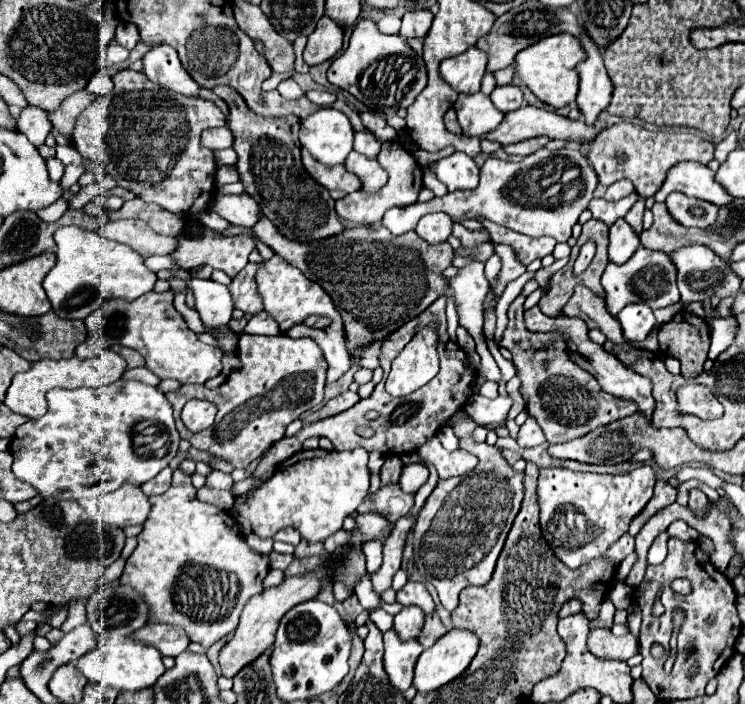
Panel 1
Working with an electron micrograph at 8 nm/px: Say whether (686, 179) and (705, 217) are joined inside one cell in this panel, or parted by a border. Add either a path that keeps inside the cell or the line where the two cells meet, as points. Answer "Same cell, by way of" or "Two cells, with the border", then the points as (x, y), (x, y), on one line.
Two cells, with the border (665, 203), (669, 194), (679, 191), (687, 196), (715, 204), (720, 209)

